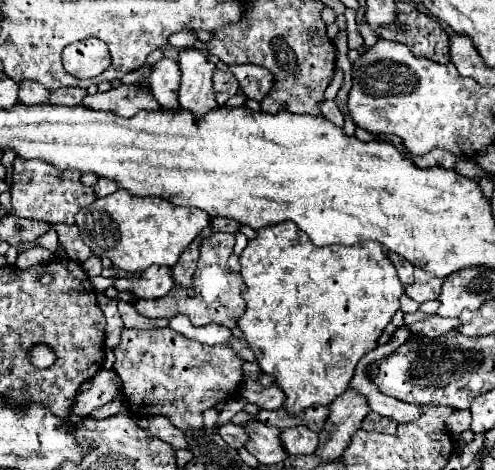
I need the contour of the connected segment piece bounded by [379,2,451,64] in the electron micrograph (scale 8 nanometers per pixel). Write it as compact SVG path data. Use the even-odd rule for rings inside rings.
M397 2L397 6L401 10L401 22L405 24L405 28L401 30L385 28L379 32L379 36L405 44L415 56L423 56L433 62L447 64L451 60L449 36L441 28L441 24L407 2Z

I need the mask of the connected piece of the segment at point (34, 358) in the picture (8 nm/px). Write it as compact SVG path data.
M35 344L29 350L29 360L37 368L49 368L53 364L53 360L55 360L55 354L49 350L47 344Z

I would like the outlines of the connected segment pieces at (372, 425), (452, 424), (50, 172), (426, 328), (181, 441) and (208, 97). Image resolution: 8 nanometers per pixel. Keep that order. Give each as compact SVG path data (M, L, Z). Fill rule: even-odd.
M369 412L363 426L363 430L369 430L369 432L385 432L385 434L393 434L397 424L389 418L383 418L381 414L375 414L375 412Z
M455 410L453 416L447 420L447 424L449 424L449 432L457 436L457 434L469 430L469 426L471 426L471 412L469 410Z
M15 160L13 188L11 188L11 214L19 218L35 218L51 224L75 224L77 212L91 204L93 188L81 184L79 172L57 172L43 160Z
M429 316L427 320L423 320L423 322L417 322L417 324L413 324L411 326L411 332L413 334L423 334L423 336L433 336L433 338L437 338L437 336L445 336L447 332L451 332L451 330L455 330L455 328L459 328L461 326L461 320L459 318L441 318L441 316Z
M147 416L147 418L141 418L139 420L139 426L149 432L153 438L159 438L159 440L165 440L169 442L175 450L177 448L185 448L187 442L185 442L185 436L179 428L175 428L167 418L163 416Z
M197 48L181 50L179 54L181 68L181 88L179 88L179 104L195 112L195 116L203 116L211 108L217 108L213 94L213 72L215 64L207 60L207 56Z

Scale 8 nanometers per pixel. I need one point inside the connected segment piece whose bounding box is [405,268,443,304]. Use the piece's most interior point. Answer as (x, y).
(425, 287)

